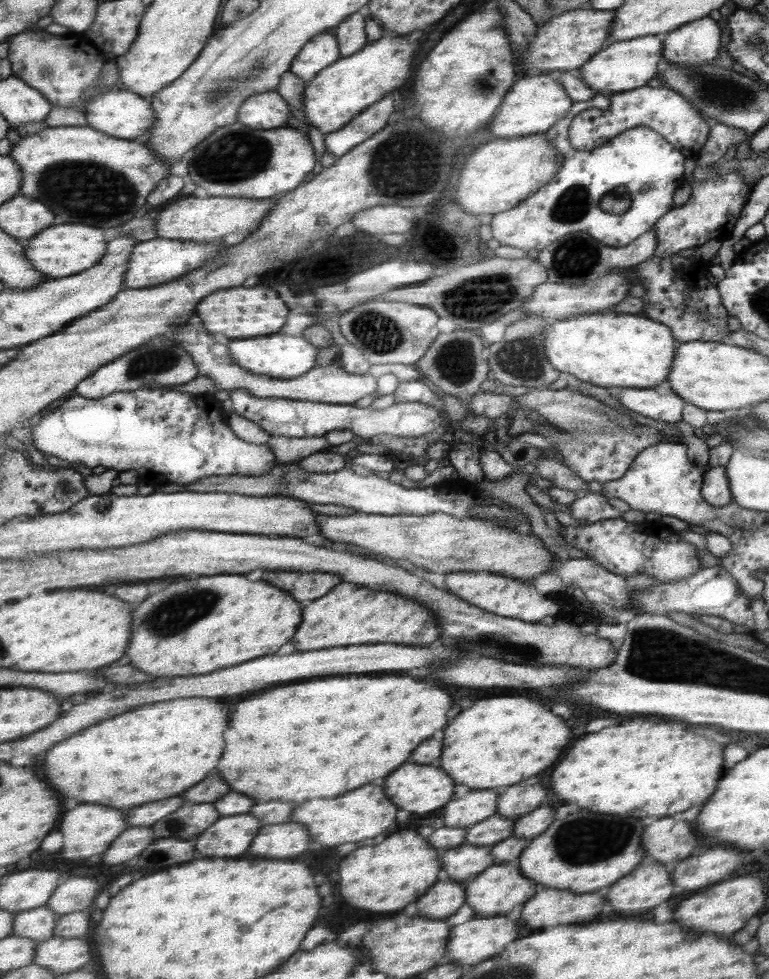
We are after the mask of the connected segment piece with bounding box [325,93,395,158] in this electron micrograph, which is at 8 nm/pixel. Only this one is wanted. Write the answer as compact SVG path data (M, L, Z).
M391 93L382 101L364 110L342 129L325 136L326 152L331 153L335 158L341 158L350 153L356 146L373 138L377 132L381 132L387 126L393 110L395 106L393 106L393 94Z

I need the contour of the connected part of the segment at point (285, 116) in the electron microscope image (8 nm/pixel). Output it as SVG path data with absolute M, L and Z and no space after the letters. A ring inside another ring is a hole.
M279 91L255 94L242 104L238 120L257 130L285 127L291 118L289 105Z

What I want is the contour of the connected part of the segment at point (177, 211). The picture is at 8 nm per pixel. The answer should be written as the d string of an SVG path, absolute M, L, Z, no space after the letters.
M205 194L188 196L159 211L157 227L159 237L192 243L214 243L223 240L222 245L231 247L245 242L261 228L261 223L271 214L276 202L273 199L257 200L237 197L209 197Z

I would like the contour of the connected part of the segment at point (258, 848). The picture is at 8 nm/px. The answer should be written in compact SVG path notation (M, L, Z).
M303 824L265 826L251 844L251 854L263 858L295 858L309 848L309 830Z

